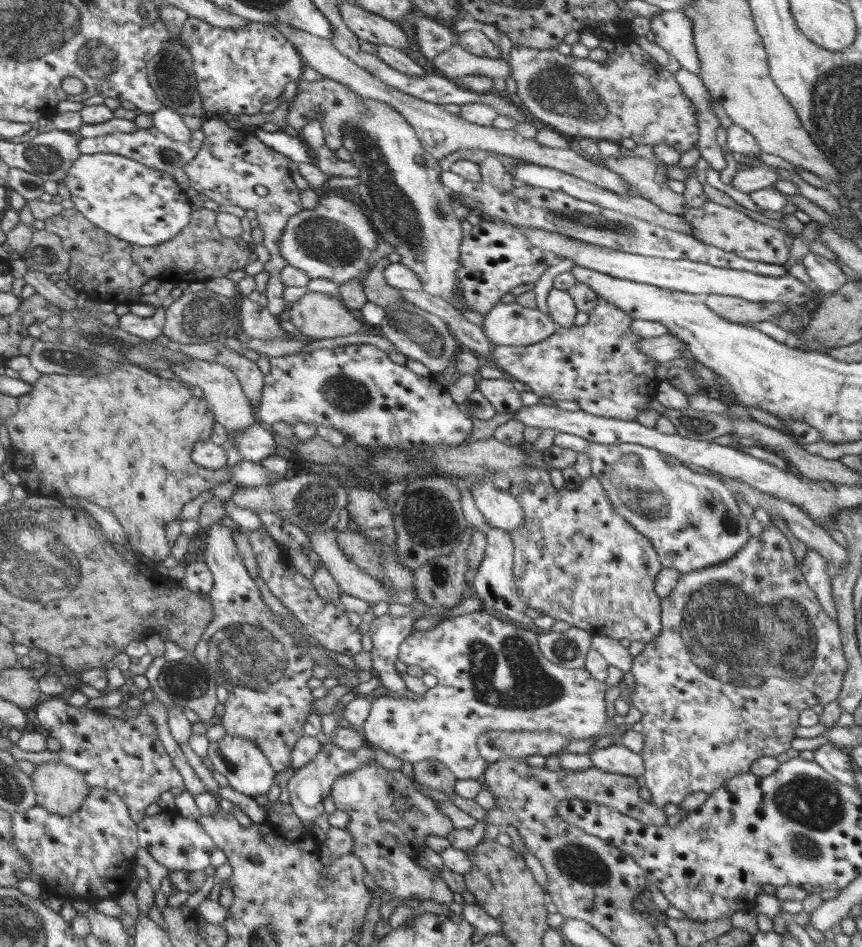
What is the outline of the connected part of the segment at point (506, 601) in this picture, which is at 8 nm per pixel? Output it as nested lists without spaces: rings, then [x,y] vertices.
[[[489,527],[486,538],[485,555],[474,572],[474,580],[472,580],[474,592],[482,602],[482,609],[490,610],[505,620],[539,632],[540,630],[534,624],[534,620],[525,615],[527,606],[520,600],[518,588],[514,584],[514,574],[512,572],[512,567],[514,567],[514,544],[512,544],[509,534],[500,528]]]

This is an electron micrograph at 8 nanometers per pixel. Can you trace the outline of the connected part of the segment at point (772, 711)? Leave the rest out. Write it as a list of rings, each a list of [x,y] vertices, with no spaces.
[[[770,524],[768,527],[762,530],[762,534],[760,536],[752,536],[748,539],[748,542],[740,548],[730,560],[726,560],[725,563],[721,563],[720,565],[713,565],[710,567],[704,567],[700,570],[694,570],[689,573],[681,573],[676,586],[672,589],[672,592],[666,598],[661,599],[661,625],[662,628],[656,636],[656,640],[652,640],[652,642],[644,645],[644,650],[638,654],[637,657],[633,659],[631,673],[636,681],[635,693],[631,694],[630,692],[630,700],[632,704],[642,713],[642,720],[640,720],[640,724],[644,727],[644,730],[641,732],[641,736],[643,737],[642,745],[642,758],[644,760],[644,784],[646,784],[646,788],[650,791],[652,795],[651,804],[657,806],[658,808],[664,808],[666,804],[674,804],[680,805],[686,796],[692,794],[693,792],[704,792],[707,795],[710,795],[714,792],[715,789],[723,786],[727,780],[730,780],[733,776],[741,775],[744,773],[750,772],[750,765],[755,760],[758,760],[762,757],[776,757],[778,754],[782,754],[786,752],[789,748],[792,747],[792,739],[796,738],[794,733],[794,729],[799,726],[799,717],[803,711],[807,709],[811,709],[812,706],[816,705],[826,705],[832,703],[839,695],[842,689],[842,682],[846,667],[846,660],[843,656],[842,651],[842,632],[840,632],[840,626],[838,626],[837,620],[832,620],[824,610],[822,610],[822,606],[808,583],[806,583],[806,579],[802,574],[801,568],[799,567],[799,563],[797,562],[792,548],[790,548],[790,542],[788,542],[788,538],[780,532],[780,530],[774,526],[774,524]]]

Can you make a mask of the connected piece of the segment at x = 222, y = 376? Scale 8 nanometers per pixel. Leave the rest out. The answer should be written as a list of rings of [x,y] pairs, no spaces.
[[[191,359],[180,366],[172,366],[170,370],[176,374],[177,380],[182,381],[193,392],[198,392],[202,398],[206,399],[207,406],[214,413],[216,422],[224,426],[227,432],[250,427],[254,421],[257,421],[256,416],[252,414],[253,408],[246,398],[239,380],[229,368],[218,362]]]

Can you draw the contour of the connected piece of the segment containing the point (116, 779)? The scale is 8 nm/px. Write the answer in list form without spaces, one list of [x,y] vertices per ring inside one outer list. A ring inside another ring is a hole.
[[[64,696],[46,697],[35,707],[47,737],[55,738],[61,749],[55,751],[30,752],[18,746],[9,749],[14,760],[28,760],[35,765],[48,761],[62,761],[83,774],[89,787],[106,788],[118,794],[128,808],[131,819],[138,824],[145,816],[146,808],[157,803],[162,793],[173,788],[185,790],[184,781],[172,758],[157,738],[151,718],[143,711],[131,713],[130,717],[116,718],[98,709],[74,708],[67,704]]]

